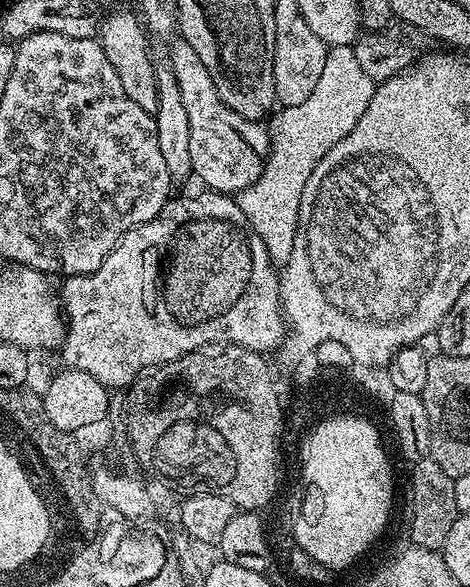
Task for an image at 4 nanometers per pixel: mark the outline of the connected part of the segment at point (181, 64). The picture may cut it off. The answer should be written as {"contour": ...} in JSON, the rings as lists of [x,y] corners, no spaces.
{"contour":[[[176,40],[172,44],[169,65],[173,76],[177,76],[177,88],[181,88],[181,104],[189,112],[189,157],[193,160],[194,177],[199,177],[208,191],[238,195],[261,176],[269,149],[268,127],[262,121],[243,118],[224,104],[209,68],[201,64],[201,56],[187,42]]]}

